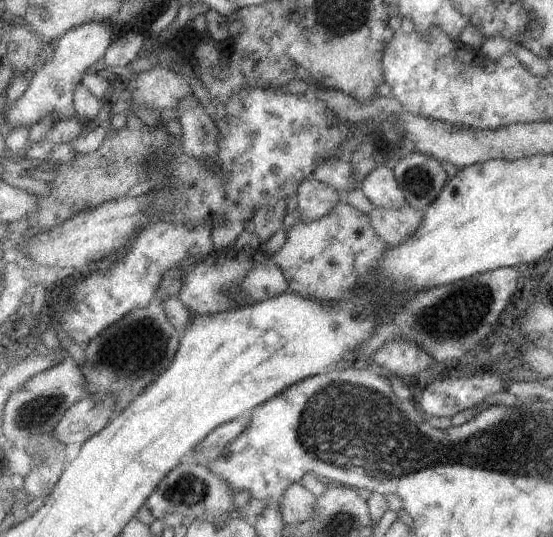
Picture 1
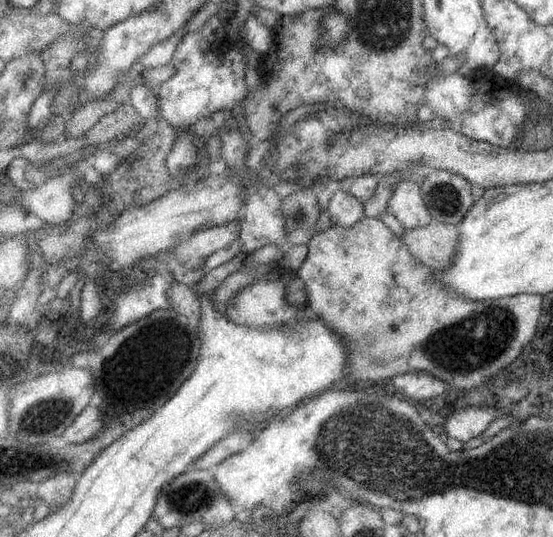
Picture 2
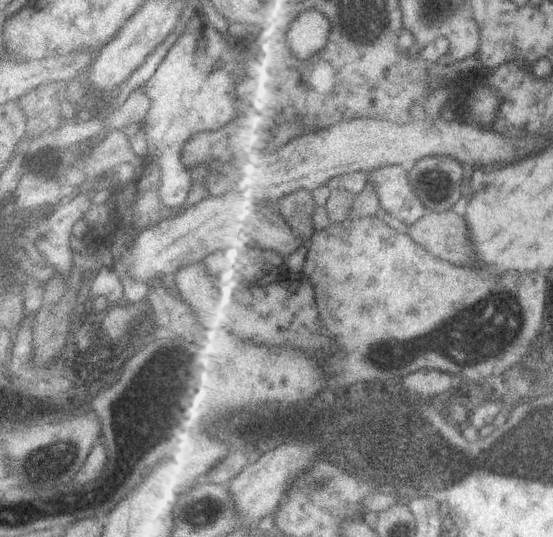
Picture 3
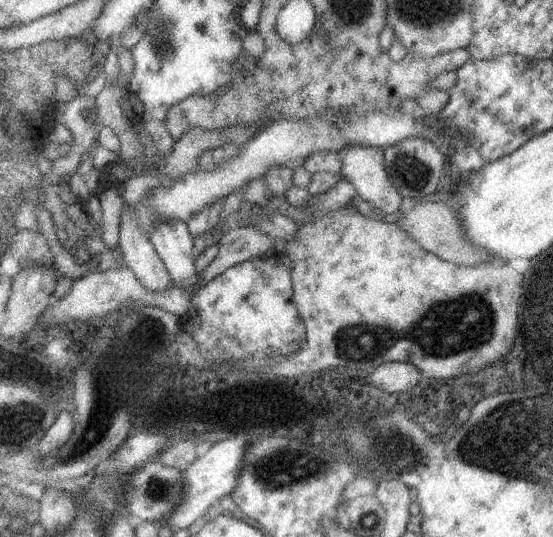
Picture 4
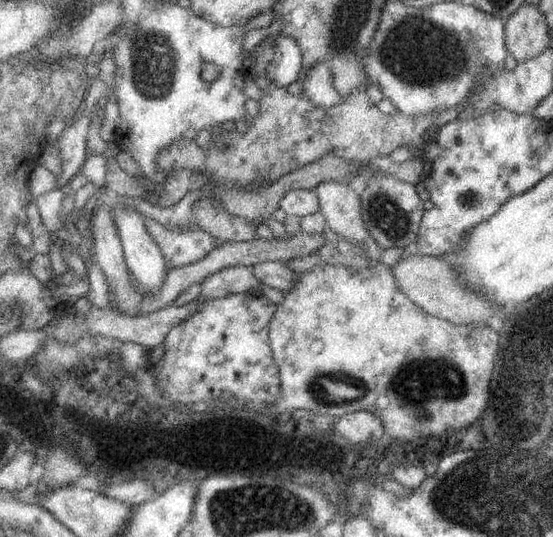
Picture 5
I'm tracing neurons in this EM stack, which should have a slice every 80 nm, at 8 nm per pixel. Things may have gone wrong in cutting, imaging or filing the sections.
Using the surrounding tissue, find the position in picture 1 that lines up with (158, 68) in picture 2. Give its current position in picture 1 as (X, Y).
(124, 63)

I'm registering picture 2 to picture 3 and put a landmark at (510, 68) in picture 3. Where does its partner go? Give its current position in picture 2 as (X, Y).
(529, 87)

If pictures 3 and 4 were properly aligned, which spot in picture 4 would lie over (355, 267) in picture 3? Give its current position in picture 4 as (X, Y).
(330, 253)

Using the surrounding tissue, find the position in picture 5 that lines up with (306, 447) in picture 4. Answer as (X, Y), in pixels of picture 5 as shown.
(270, 490)

